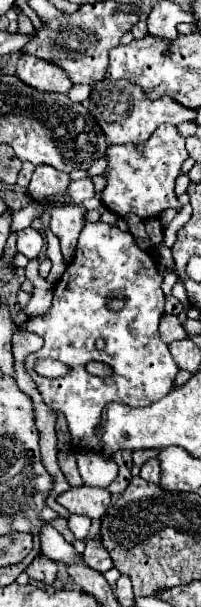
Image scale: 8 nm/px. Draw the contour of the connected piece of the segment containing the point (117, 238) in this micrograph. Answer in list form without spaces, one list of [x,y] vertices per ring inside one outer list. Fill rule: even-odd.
[[[86,222],[84,230],[78,238],[78,248],[76,248],[74,260],[70,262],[70,266],[66,268],[62,278],[54,284],[54,298],[52,298],[52,306],[48,308],[48,312],[42,316],[26,318],[22,324],[16,326],[16,330],[34,332],[40,338],[44,338],[44,346],[38,352],[32,352],[26,356],[24,368],[36,382],[38,392],[42,394],[42,400],[46,402],[46,406],[56,412],[62,412],[66,416],[74,448],[100,452],[102,442],[100,442],[96,426],[102,420],[102,410],[106,408],[106,404],[118,402],[118,404],[126,404],[126,406],[148,406],[148,404],[164,398],[172,390],[172,384],[174,384],[176,374],[180,372],[180,366],[176,366],[176,362],[172,360],[172,356],[168,352],[168,346],[158,336],[158,324],[160,324],[160,318],[164,316],[164,294],[162,294],[160,284],[162,284],[162,276],[156,270],[154,258],[136,246],[130,232],[122,232],[120,228],[104,224],[104,222]],[[104,298],[120,298],[120,300],[124,300],[124,308],[118,312],[110,312],[106,308]],[[98,338],[106,340],[106,350],[102,350],[102,352],[94,346],[94,342]],[[38,358],[60,360],[70,368],[70,372],[62,378],[40,378],[34,372],[34,362]],[[92,360],[110,366],[112,368],[110,378],[102,378],[102,380],[100,378],[82,378],[86,364]]]

